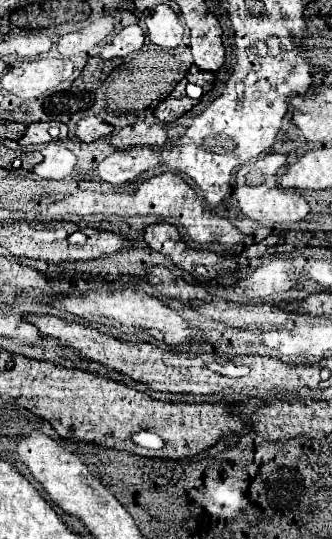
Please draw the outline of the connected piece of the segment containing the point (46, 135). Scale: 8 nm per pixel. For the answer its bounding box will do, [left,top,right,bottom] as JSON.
[18,122,68,146]

